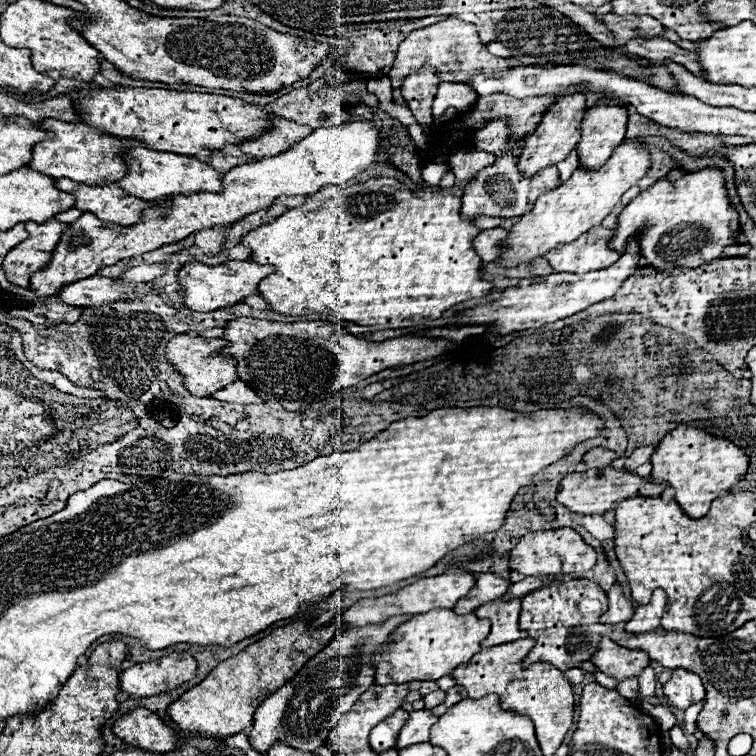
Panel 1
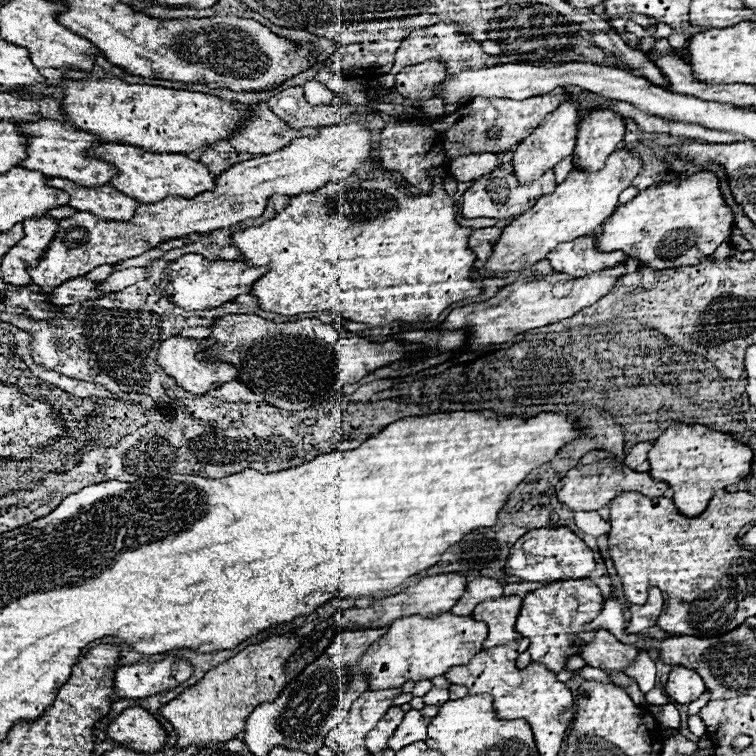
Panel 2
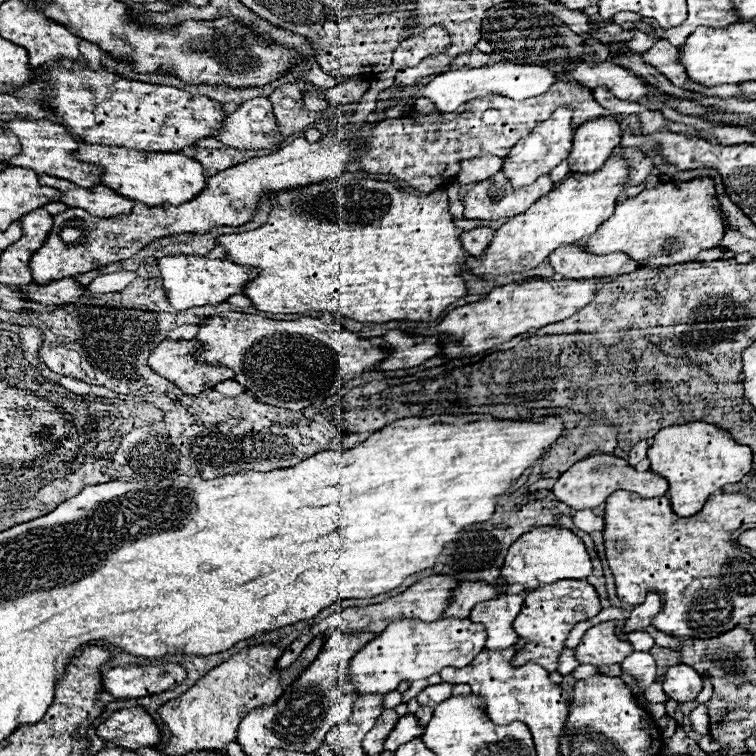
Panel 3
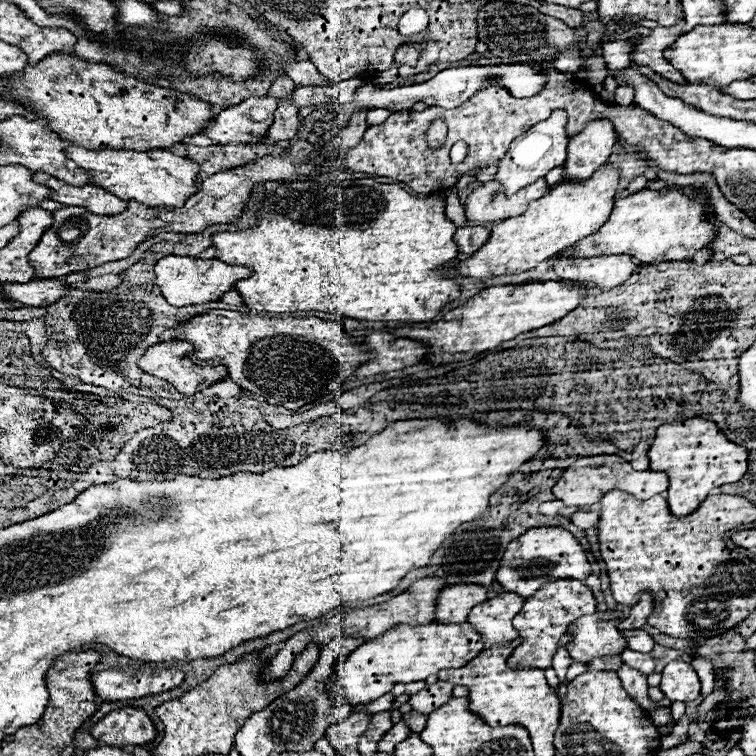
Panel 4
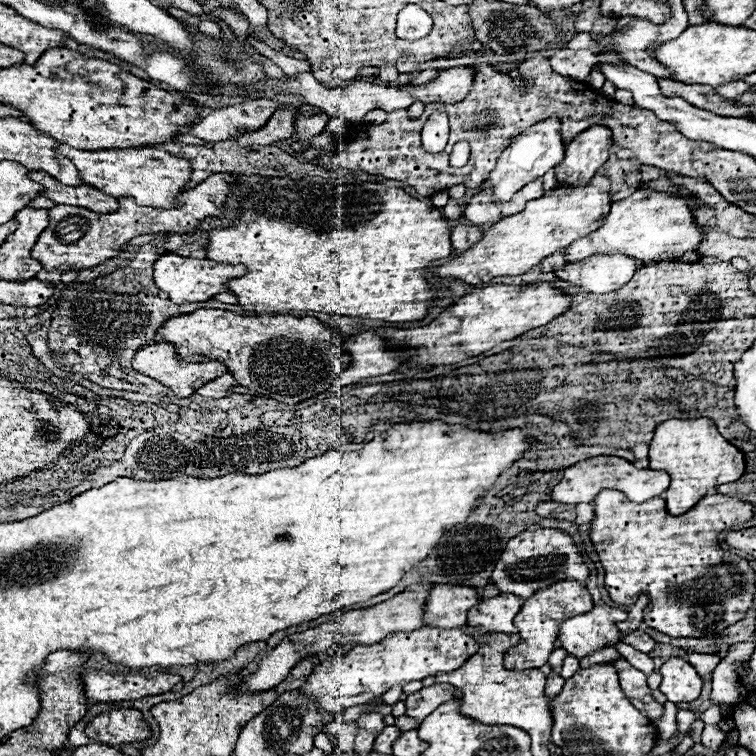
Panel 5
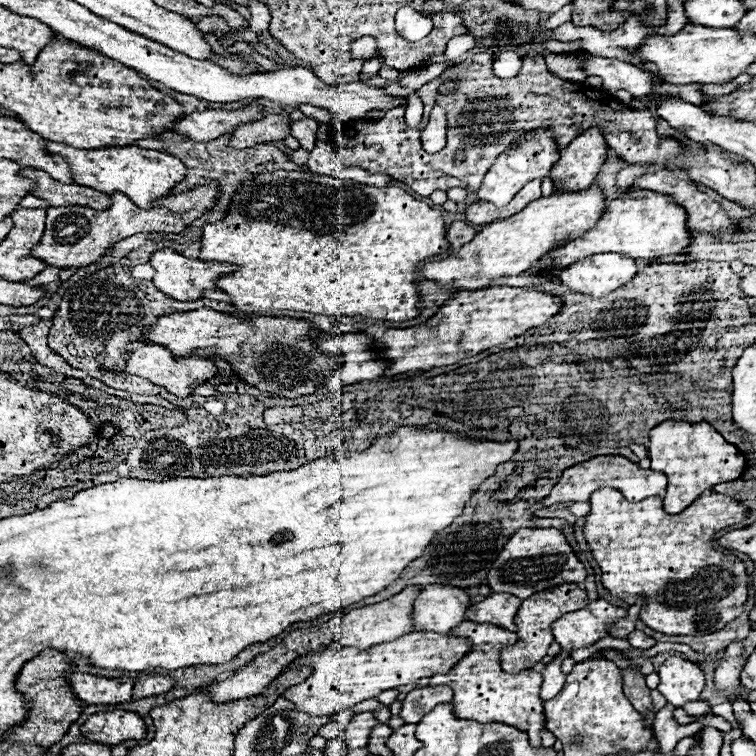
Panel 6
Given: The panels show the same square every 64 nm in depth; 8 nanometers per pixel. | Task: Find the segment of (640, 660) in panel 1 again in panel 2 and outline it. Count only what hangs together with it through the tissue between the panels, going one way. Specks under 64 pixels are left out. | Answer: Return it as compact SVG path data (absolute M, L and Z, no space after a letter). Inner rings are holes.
M598 628L594 634L594 640L582 648L580 658L584 658L588 666L594 666L600 670L624 672L628 662L632 662L638 652L640 652L638 648L618 642L606 628Z

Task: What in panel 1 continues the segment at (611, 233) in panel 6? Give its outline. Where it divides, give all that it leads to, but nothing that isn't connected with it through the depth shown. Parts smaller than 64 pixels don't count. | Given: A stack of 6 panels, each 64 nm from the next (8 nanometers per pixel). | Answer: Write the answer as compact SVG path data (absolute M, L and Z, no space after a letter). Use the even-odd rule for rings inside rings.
M702 168L702 170L698 170L698 172L692 172L692 174L684 174L682 178L678 178L678 180L674 180L674 182L668 182L666 178L662 178L662 180L658 180L654 186L650 186L648 190L644 190L644 192L640 192L620 214L618 214L618 218L616 218L616 226L612 228L612 232L614 232L614 238L608 242L608 248L612 248L612 250L618 250L618 252L624 252L624 248L626 248L626 244L630 242L630 238L634 238L636 236L636 242L638 242L638 246L640 246L640 256L642 258L646 258L648 260L648 264L650 266L654 266L656 270L668 270L668 268L676 268L676 266L686 266L686 268L698 268L698 266L702 266L702 264L706 264L706 262L710 262L710 260L714 260L714 258L718 258L720 254L722 254L722 248L724 246L730 246L730 244L726 244L726 240L730 240L730 238L736 238L738 236L738 232L740 232L740 226L738 226L738 212L734 210L734 206L730 204L730 200L728 200L728 196L726 196L726 186L724 186L724 174L718 170L718 168Z

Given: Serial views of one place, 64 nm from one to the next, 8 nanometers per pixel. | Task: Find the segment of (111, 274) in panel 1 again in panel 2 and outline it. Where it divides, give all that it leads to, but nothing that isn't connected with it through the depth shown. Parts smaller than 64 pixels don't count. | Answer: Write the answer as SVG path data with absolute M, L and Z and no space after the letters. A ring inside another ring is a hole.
M104 264L104 266L94 268L92 272L88 272L88 274L83 277L94 282L100 282L100 280L104 280L106 276L110 276L112 272L114 272L114 270L112 270L112 266L110 266L110 264Z

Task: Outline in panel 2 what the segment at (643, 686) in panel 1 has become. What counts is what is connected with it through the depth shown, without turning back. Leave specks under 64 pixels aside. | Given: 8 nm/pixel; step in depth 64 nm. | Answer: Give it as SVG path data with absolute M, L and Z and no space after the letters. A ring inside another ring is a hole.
M640 652L630 666L624 670L630 678L634 678L640 686L642 692L648 692L650 688L654 688L656 684L656 664L654 660L648 656L648 652Z

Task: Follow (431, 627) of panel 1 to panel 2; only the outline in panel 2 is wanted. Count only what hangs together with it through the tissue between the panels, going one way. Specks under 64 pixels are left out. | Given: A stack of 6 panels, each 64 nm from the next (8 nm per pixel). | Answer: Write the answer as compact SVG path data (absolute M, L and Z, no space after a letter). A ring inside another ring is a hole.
M444 612L442 616L436 616L436 620L422 620L422 616L408 616L406 620L394 620L390 624L390 630L374 642L358 660L358 670L368 680L368 690L386 690L386 688L400 688L404 682L412 680L432 680L434 676L442 676L452 666L464 666L482 650L482 644L488 636L488 628L482 622L470 620L470 616L450 616L450 612Z

